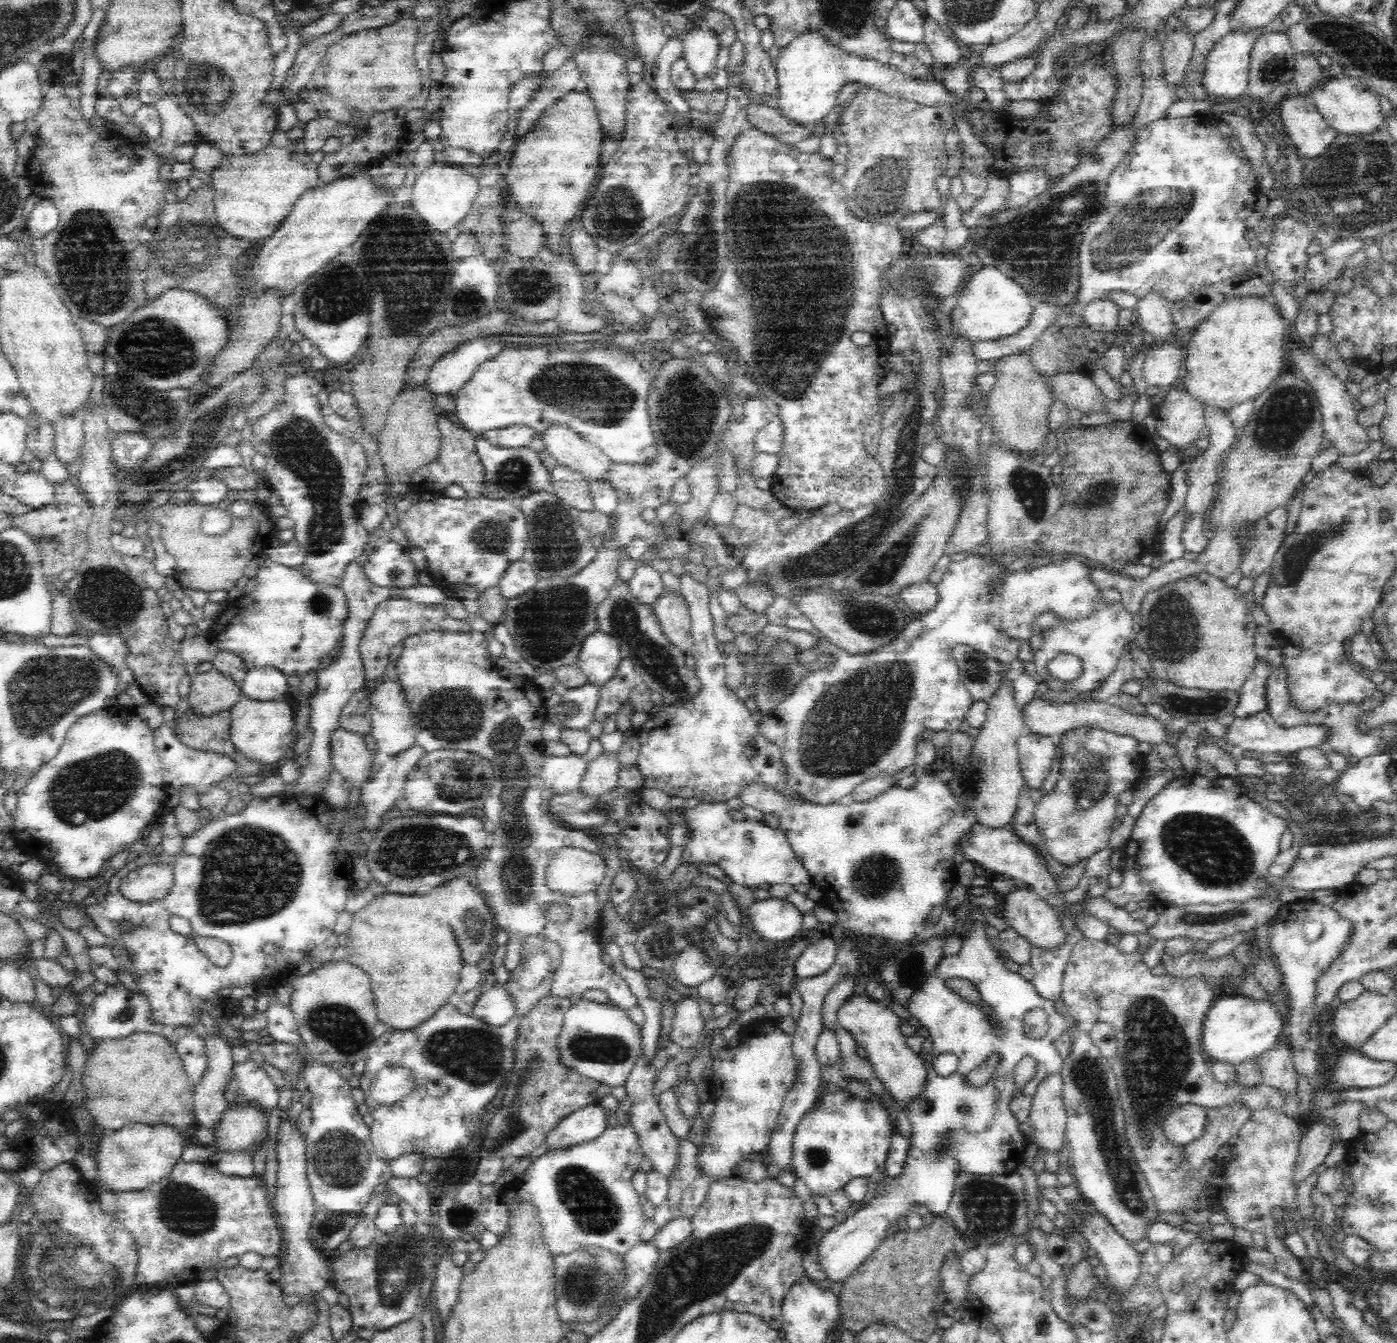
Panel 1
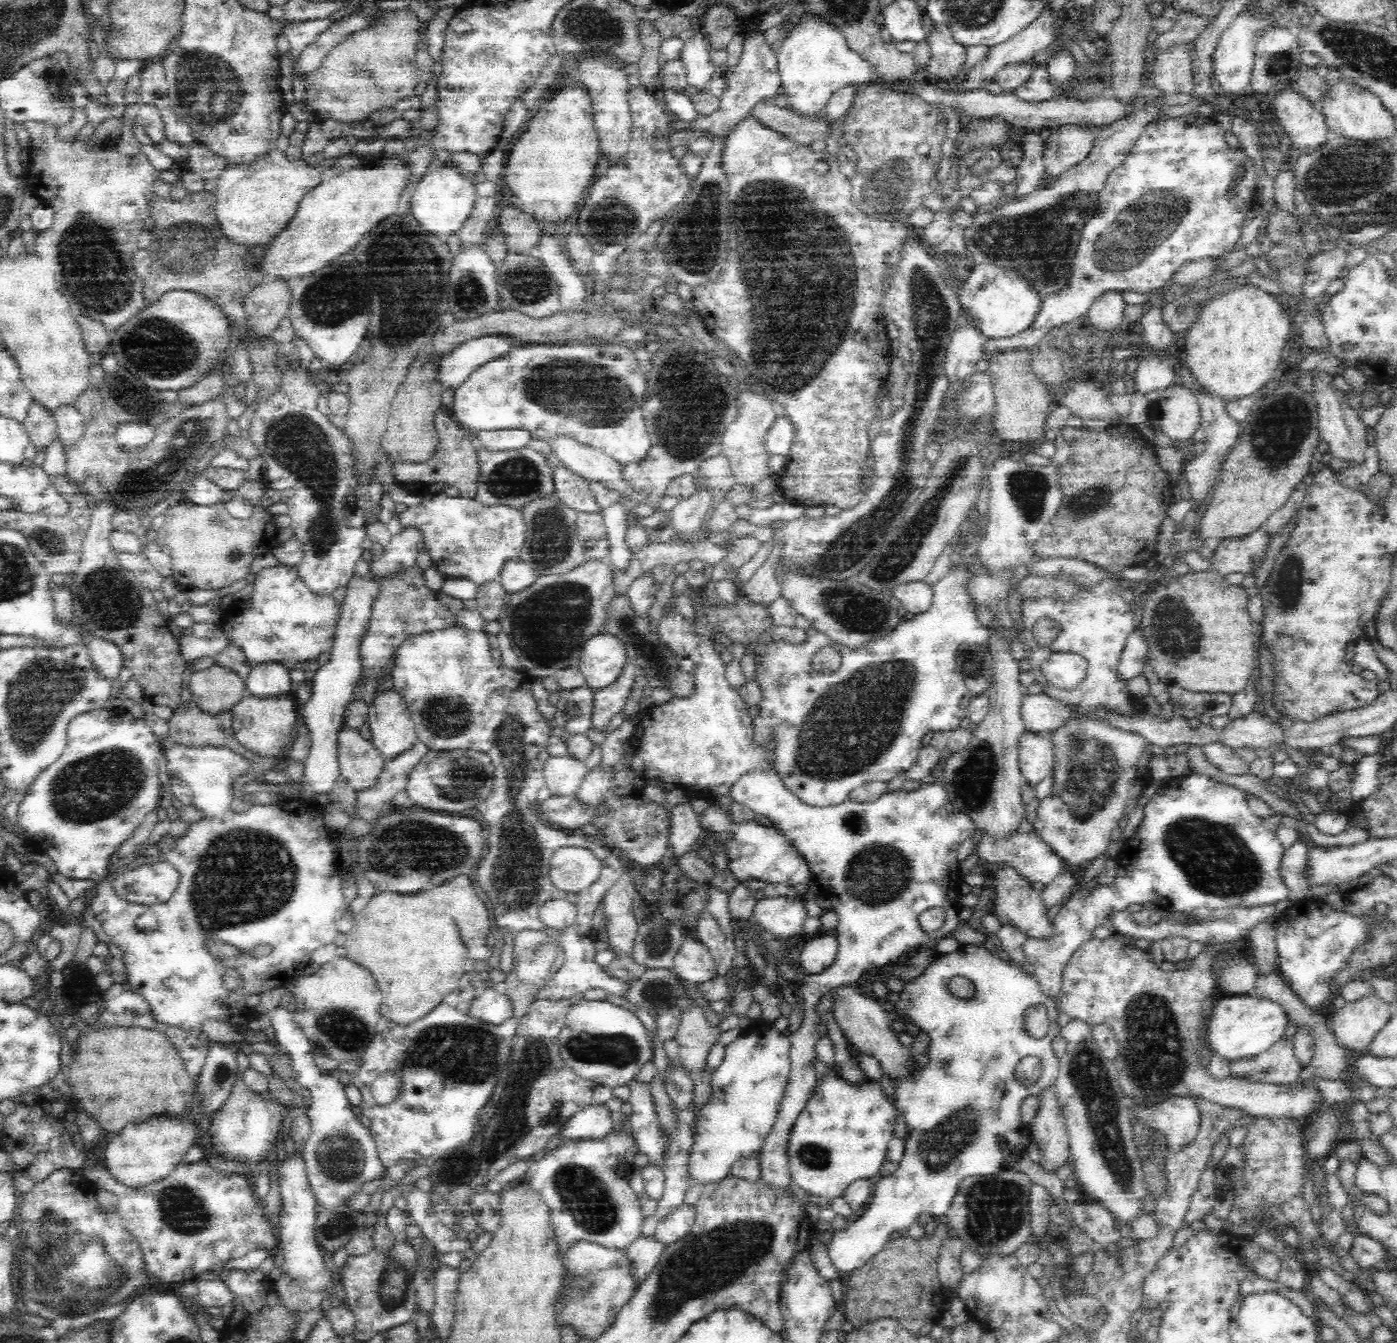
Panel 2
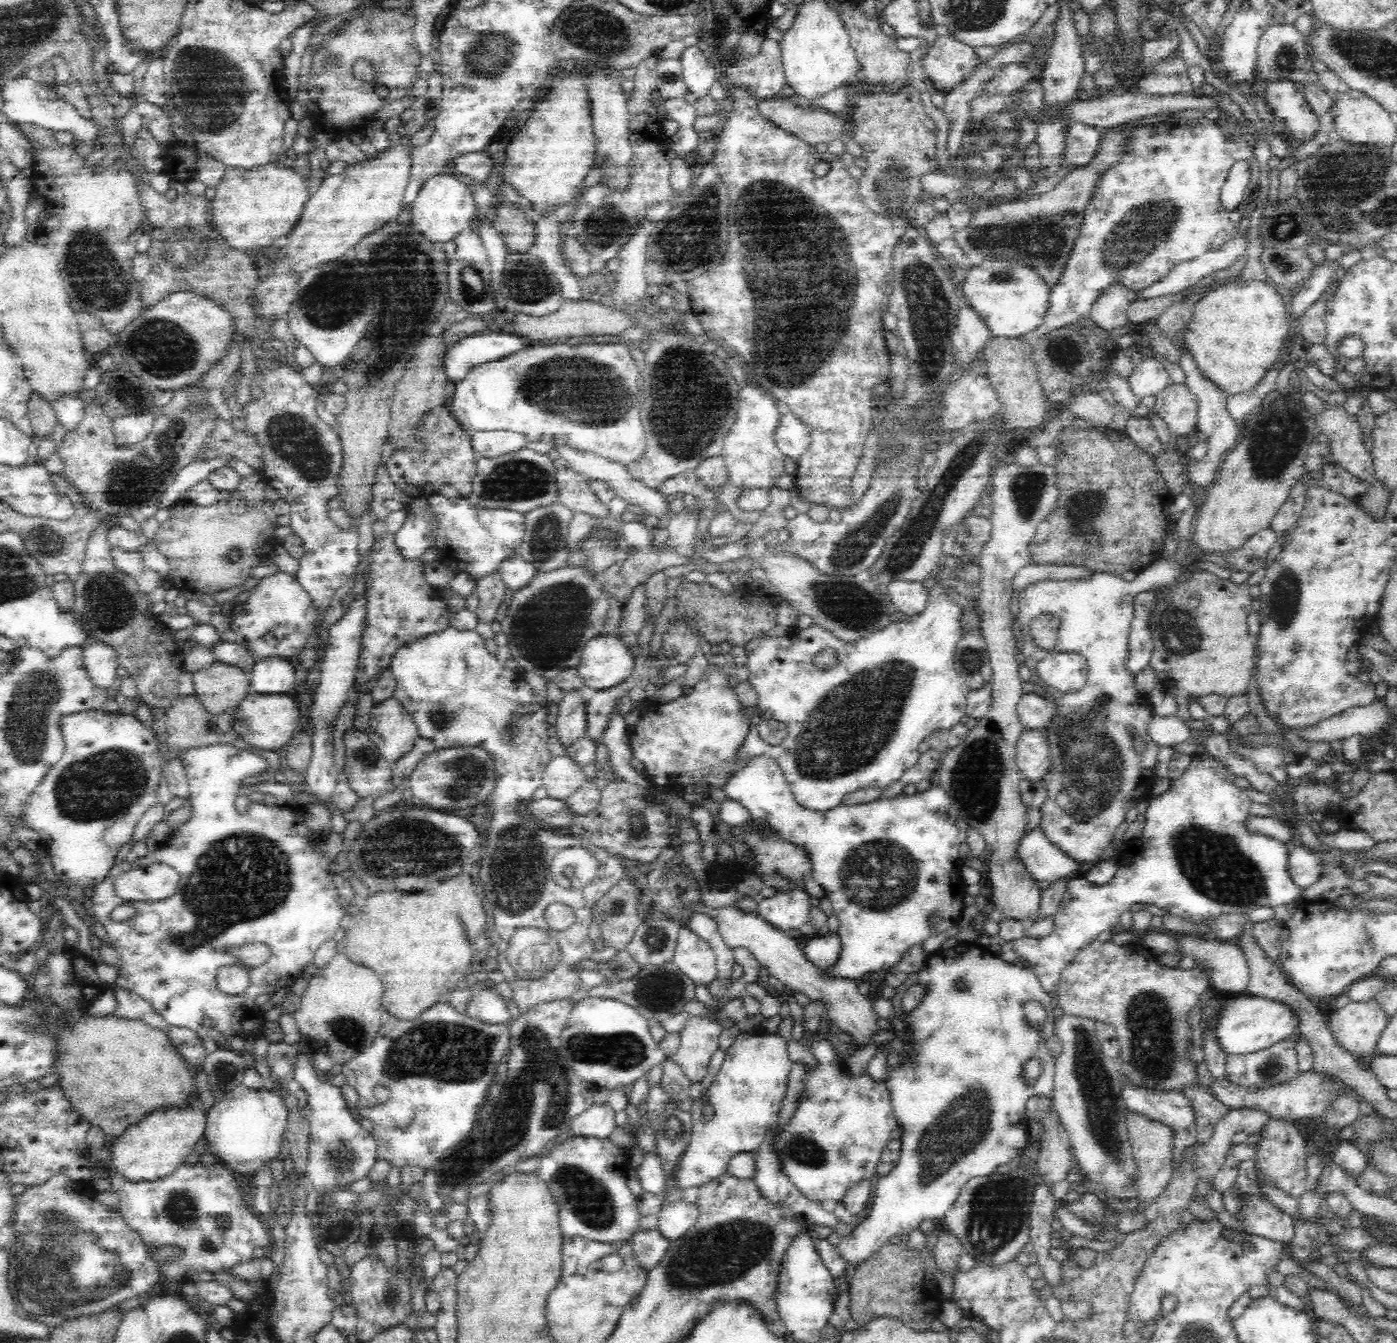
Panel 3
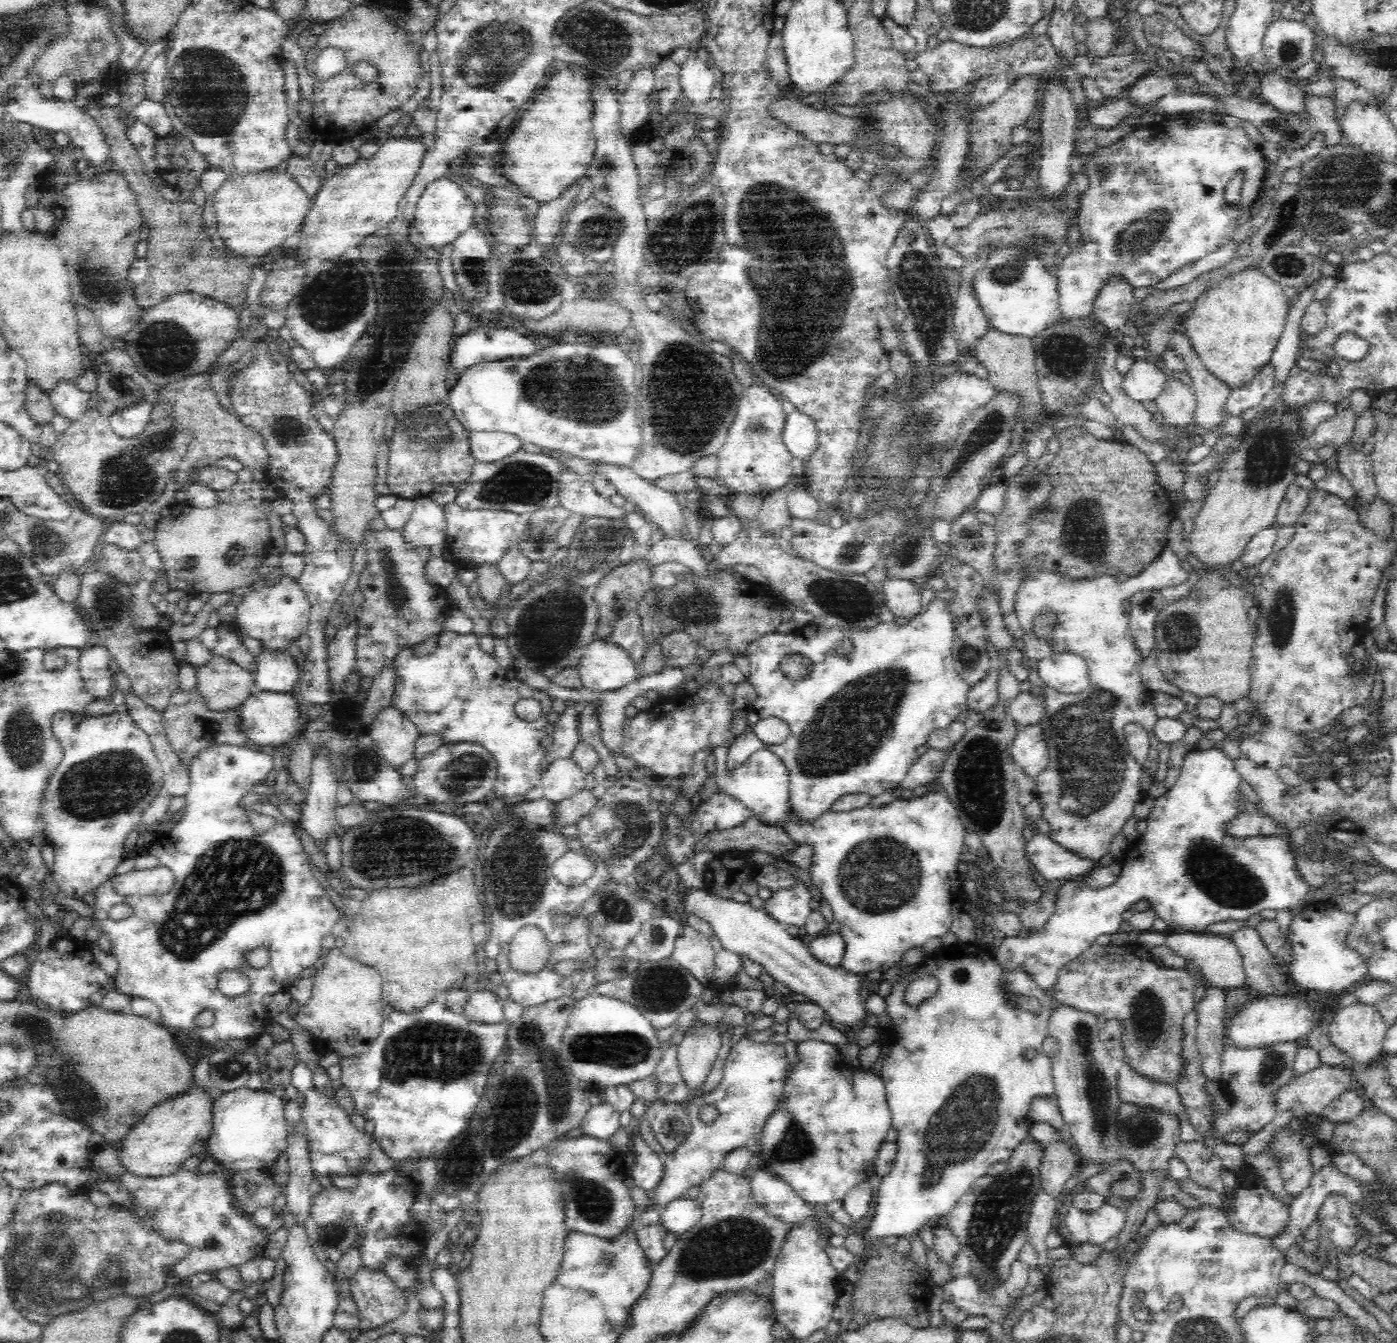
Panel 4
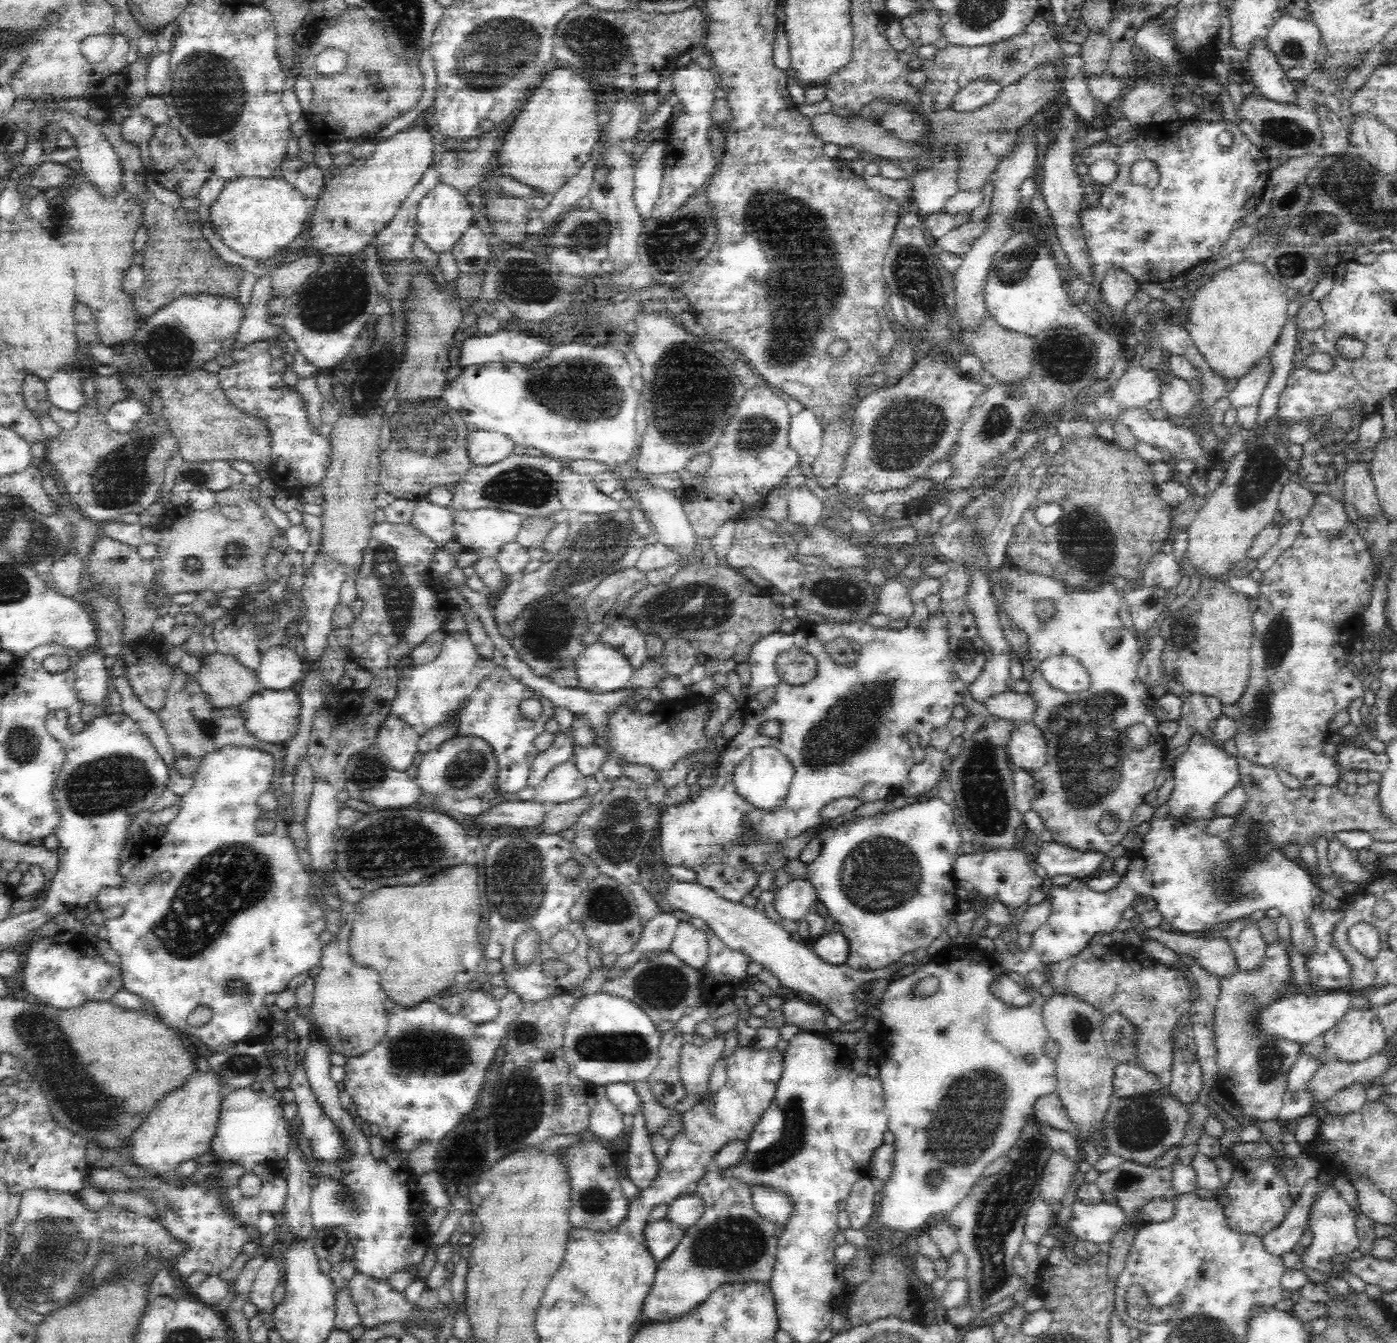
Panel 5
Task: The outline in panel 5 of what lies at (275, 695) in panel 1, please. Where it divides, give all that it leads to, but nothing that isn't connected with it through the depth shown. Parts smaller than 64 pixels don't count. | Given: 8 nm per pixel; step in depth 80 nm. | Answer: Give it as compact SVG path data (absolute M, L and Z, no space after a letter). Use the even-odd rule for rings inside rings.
M272 646L261 655L257 668L260 689L286 690L296 689L305 671L305 659L298 656L293 646Z

